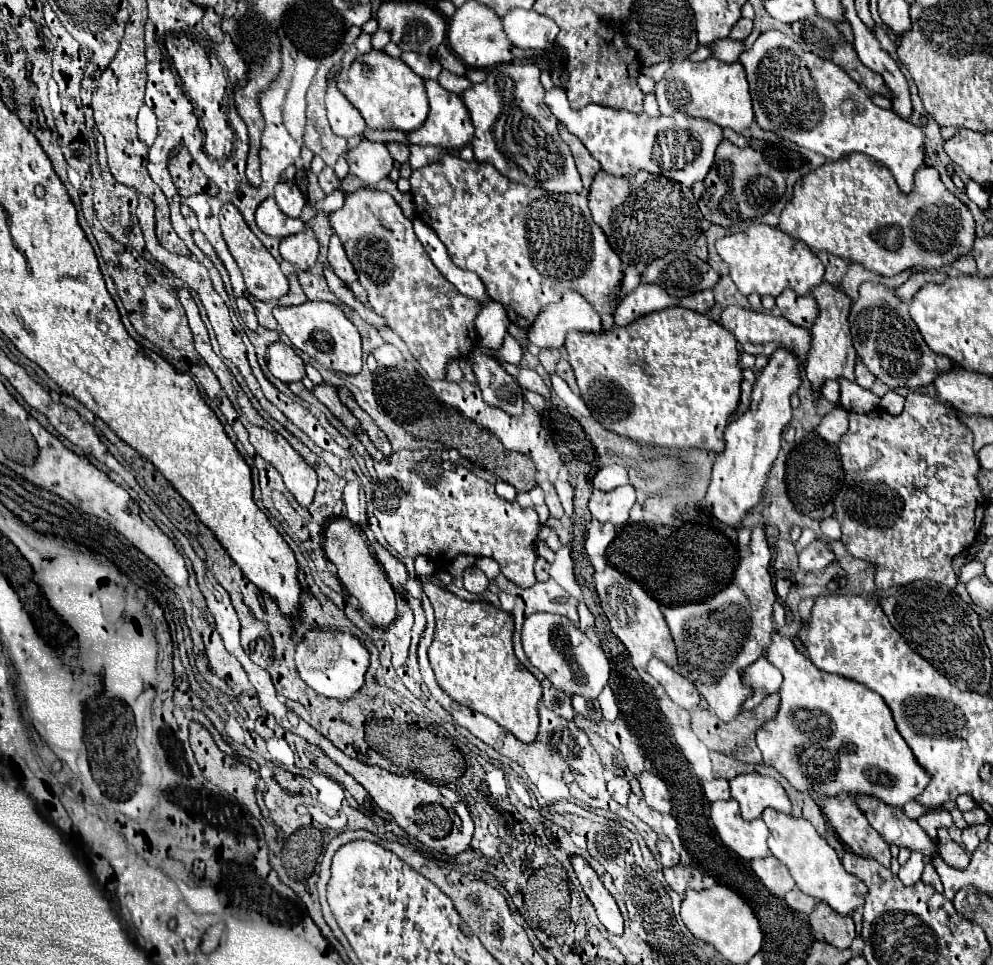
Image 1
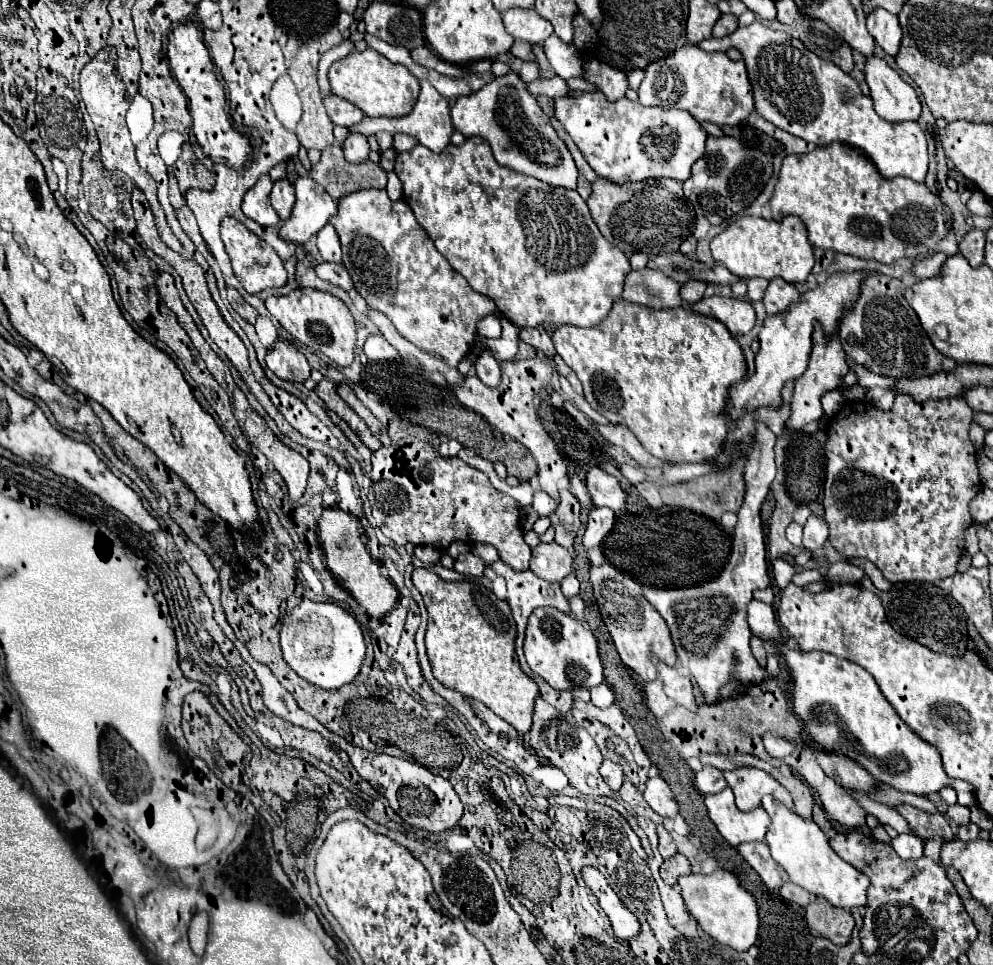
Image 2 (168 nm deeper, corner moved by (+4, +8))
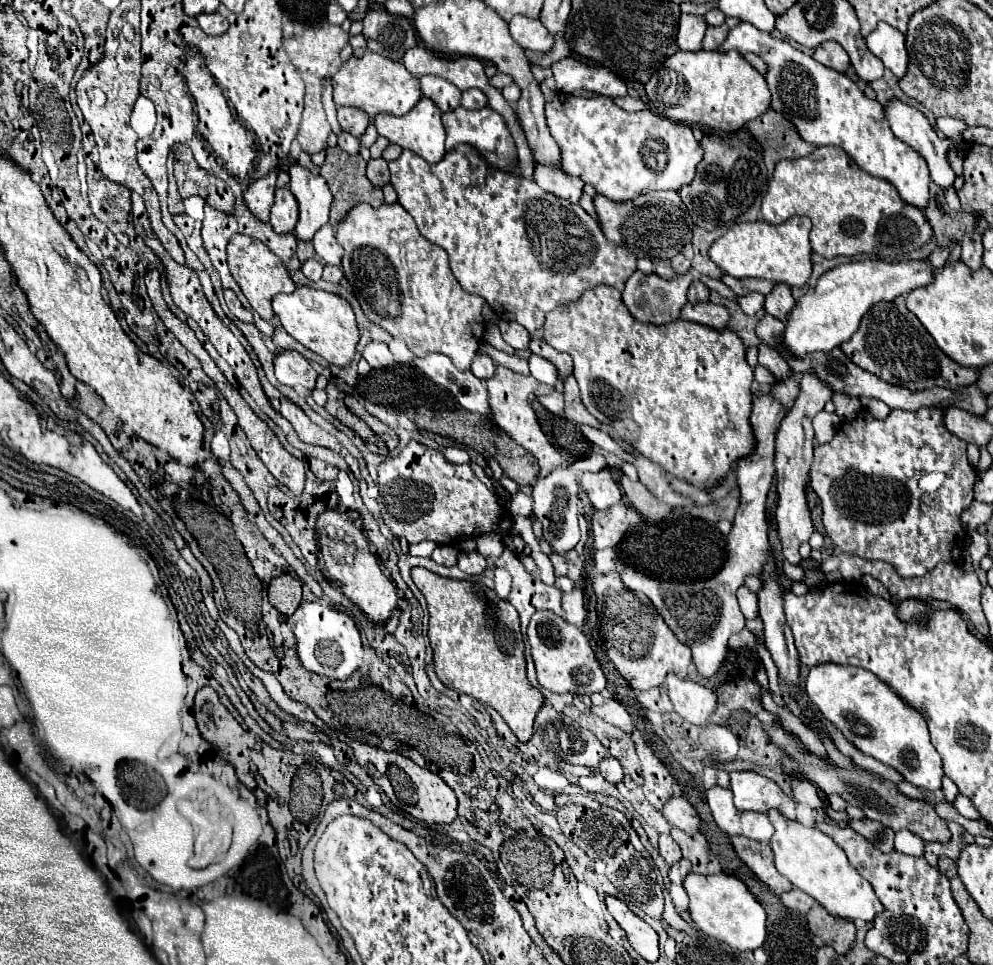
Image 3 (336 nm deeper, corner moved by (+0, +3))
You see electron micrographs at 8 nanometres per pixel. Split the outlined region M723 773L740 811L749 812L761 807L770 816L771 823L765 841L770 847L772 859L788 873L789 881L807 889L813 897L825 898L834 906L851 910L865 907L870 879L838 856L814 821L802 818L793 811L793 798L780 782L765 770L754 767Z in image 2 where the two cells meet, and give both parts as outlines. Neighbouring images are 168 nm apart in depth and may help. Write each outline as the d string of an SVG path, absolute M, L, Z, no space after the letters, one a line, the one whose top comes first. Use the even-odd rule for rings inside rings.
M745 767L723 773L740 811L749 812L761 807L761 800L766 795L773 796L788 809L793 809L791 794L765 770Z
M769 795L762 798L761 808L766 810L771 821L765 841L770 847L772 859L788 873L789 881L807 889L813 897L825 898L834 906L851 910L865 907L870 879L838 856L814 821L802 818Z

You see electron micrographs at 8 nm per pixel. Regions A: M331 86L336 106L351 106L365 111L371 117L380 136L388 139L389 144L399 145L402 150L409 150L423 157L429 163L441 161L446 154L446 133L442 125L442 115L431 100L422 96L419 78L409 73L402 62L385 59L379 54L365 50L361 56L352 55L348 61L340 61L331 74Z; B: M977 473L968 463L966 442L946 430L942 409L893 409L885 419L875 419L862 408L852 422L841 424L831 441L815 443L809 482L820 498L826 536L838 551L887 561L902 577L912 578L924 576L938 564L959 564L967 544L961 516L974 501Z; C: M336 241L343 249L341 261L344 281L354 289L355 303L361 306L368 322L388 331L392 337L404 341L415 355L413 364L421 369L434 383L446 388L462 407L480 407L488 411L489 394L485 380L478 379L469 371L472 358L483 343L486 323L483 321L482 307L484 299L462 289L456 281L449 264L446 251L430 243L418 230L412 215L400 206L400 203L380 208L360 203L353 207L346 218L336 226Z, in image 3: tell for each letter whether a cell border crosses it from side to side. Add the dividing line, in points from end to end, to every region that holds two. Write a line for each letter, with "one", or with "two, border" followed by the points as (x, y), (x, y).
A: two, border (422, 96), (413, 107), (401, 115), (378, 112), (371, 118)
B: one
C: two, border (415, 358), (424, 356), (429, 352), (440, 352), (445, 354), (460, 370), (468, 370)

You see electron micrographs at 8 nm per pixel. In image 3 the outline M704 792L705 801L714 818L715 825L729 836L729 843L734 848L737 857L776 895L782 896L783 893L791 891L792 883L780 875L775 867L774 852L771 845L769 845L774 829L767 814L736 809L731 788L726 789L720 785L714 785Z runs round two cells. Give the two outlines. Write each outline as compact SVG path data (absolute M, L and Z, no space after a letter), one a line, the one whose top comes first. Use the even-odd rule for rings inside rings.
M714 785L704 792L715 825L726 835L769 843L774 829L767 814L736 809L731 788Z
M729 836L729 843L737 857L776 895L791 891L792 883L776 870L774 852L769 843L741 836Z

